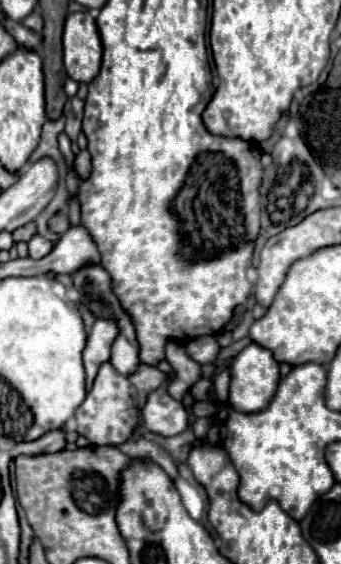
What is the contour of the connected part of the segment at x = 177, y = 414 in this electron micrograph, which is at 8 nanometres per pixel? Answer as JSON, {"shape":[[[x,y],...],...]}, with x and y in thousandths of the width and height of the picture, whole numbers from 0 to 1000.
{"shape":[[[490,690],[431,700],[419,718],[419,754],[443,768],[525,771],[548,761],[548,729],[531,711],[513,711]]]}

